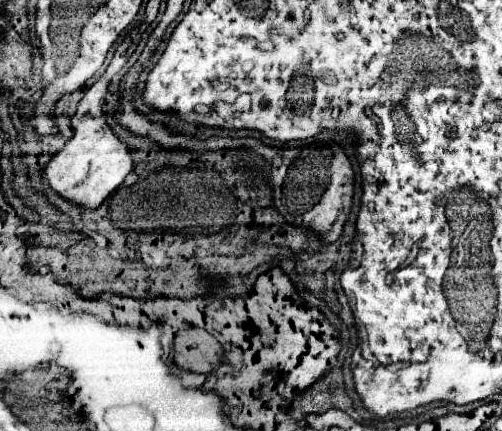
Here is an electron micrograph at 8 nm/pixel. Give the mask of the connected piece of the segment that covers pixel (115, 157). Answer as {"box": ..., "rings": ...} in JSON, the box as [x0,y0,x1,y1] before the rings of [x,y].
{"box":[43,79,135,207],"rings":[[[101,79],[87,89],[85,97],[79,101],[77,113],[73,115],[73,139],[69,139],[67,145],[55,153],[43,171],[43,177],[55,193],[85,207],[99,207],[133,169],[135,151],[129,149],[127,143],[121,141],[109,127],[107,113],[103,111],[105,95],[107,79]]]}

